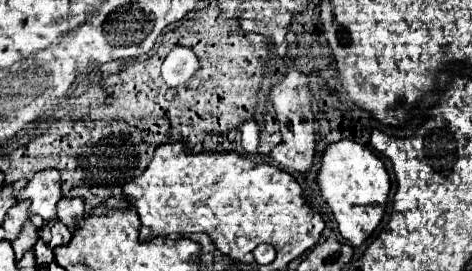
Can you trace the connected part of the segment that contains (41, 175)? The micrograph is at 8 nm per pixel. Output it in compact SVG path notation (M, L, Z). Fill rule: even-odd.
M45 168L39 170L29 184L23 188L19 198L29 198L31 214L39 214L43 220L57 218L55 204L61 200L61 188L59 188L59 170Z

